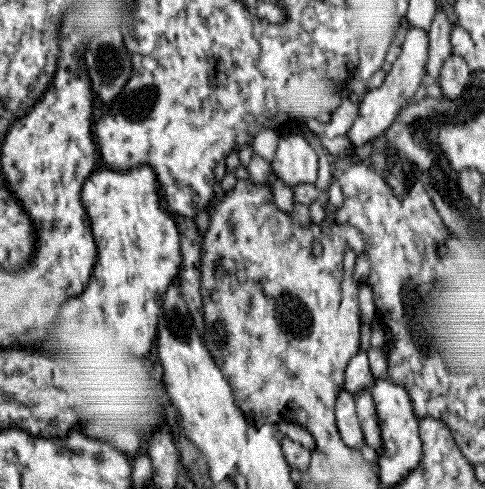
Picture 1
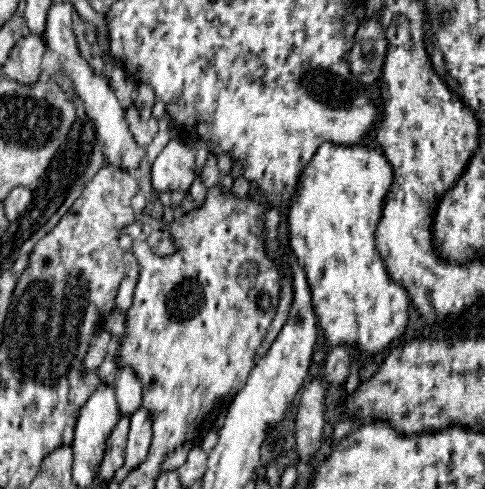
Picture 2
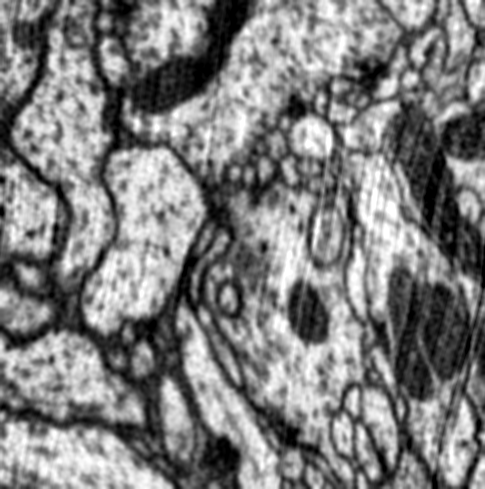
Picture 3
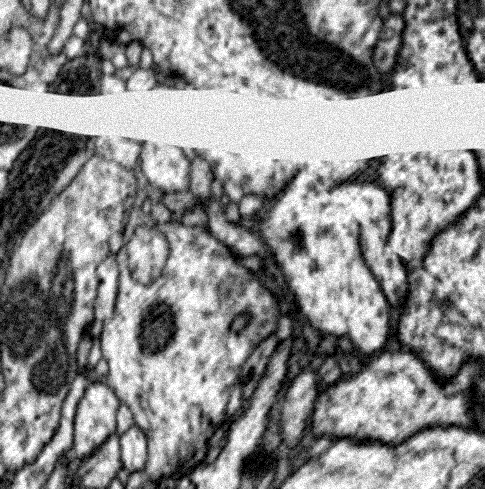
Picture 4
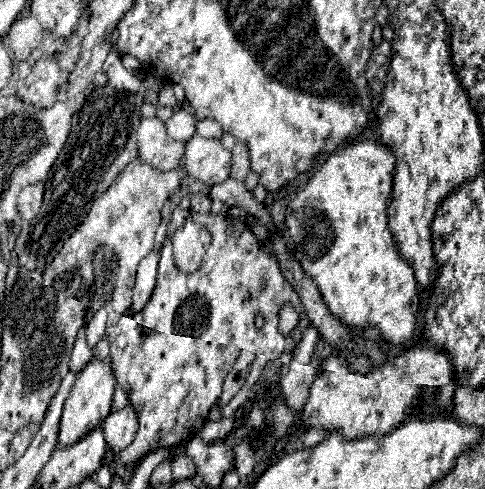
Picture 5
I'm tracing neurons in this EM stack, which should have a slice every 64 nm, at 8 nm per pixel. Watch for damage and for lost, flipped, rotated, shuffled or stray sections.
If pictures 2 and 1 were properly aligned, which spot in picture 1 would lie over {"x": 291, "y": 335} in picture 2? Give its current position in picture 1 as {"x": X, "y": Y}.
{"x": 186, "y": 347}

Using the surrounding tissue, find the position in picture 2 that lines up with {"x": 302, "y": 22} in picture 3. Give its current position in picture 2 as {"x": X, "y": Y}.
{"x": 178, "y": 27}

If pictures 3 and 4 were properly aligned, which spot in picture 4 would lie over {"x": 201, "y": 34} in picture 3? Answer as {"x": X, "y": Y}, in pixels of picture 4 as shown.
{"x": 300, "y": 25}

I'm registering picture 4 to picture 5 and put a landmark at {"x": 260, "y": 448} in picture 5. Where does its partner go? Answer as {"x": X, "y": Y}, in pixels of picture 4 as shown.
{"x": 259, "y": 470}

